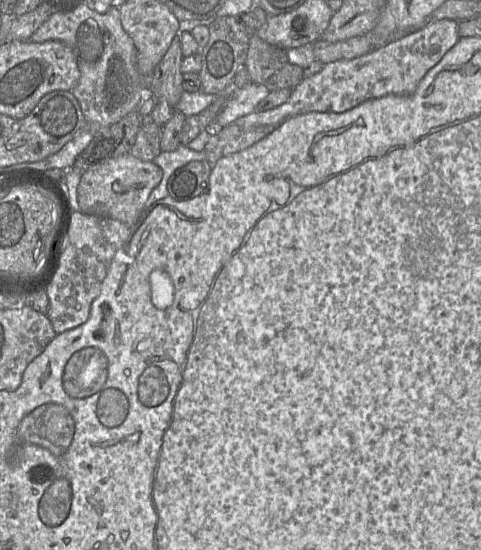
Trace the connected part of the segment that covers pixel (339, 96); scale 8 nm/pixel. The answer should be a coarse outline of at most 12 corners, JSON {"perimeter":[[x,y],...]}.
{"perimeter":[[430,22],[363,56],[323,64],[287,102],[237,119],[277,127],[410,95],[459,39]]}

